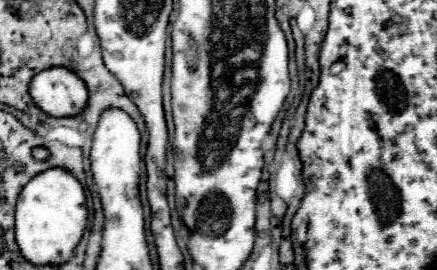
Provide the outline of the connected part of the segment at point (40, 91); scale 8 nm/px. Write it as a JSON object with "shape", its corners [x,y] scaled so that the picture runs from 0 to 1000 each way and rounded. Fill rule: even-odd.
{"shape":[[[121,248],[103,256],[71,300],[76,374],[121,433],[162,433],[190,411],[199,389],[195,307],[158,256]]]}

